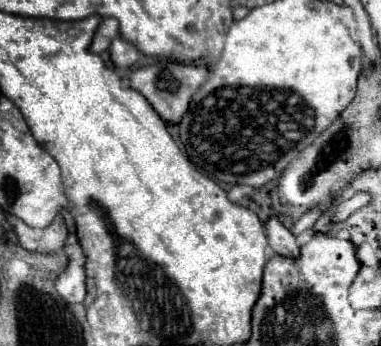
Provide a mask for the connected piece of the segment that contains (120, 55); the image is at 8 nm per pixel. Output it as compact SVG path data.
M116 37L110 45L110 59L114 63L116 69L126 69L130 67L132 63L136 63L140 57L140 53L126 41L122 41L120 37Z

